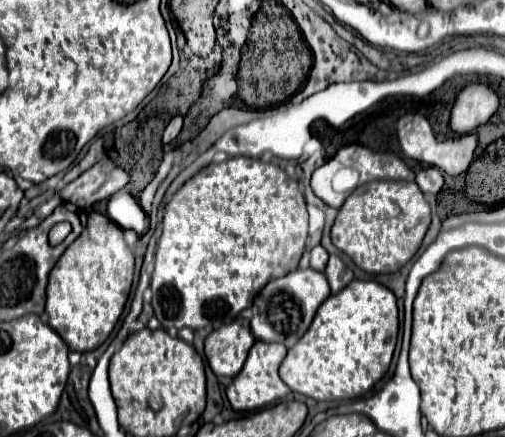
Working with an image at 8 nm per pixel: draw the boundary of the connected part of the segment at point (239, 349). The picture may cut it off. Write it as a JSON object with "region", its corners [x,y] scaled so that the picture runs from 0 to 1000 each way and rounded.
{"region":[[[471,728],[451,746],[420,755],[404,783],[404,805],[420,851],[428,860],[467,860],[503,783],[507,773],[499,769],[487,728]]]}

